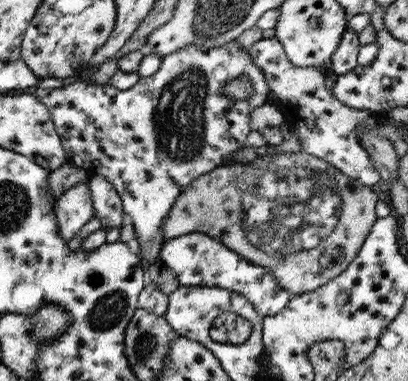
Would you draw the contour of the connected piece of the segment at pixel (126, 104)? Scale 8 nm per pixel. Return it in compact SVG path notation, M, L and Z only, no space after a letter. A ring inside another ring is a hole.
M232 41L212 49L200 49L199 46L188 45L185 46L184 49L178 49L172 54L167 54L162 57L160 68L156 73L149 77L139 77L139 81L128 90L118 90L108 83L102 85L94 84L86 80L77 80L68 86L54 89L38 86L36 96L50 111L54 127L60 135L61 145L65 150L68 162L78 168L84 169L87 178L92 178L93 176L97 176L97 174L106 177L106 180L117 190L121 198L121 203L123 204L123 212L128 221L134 224L140 248L138 254L143 258L144 266L147 269L150 263L160 259L159 252L165 242L163 236L161 236L161 224L168 216L169 210L172 208L176 197L182 194L182 191L186 190L196 177L221 166L232 153L236 152L240 146L246 144L246 137L251 132L251 112L267 102L269 86L265 81L262 69L259 69L258 66L255 65L255 62L251 61L251 56L247 53L247 49L243 49L238 42ZM238 77L246 77L251 82L251 87L253 88L251 96L245 98L245 100L231 100L231 98L227 98L227 94L223 92L223 88L226 84Z

